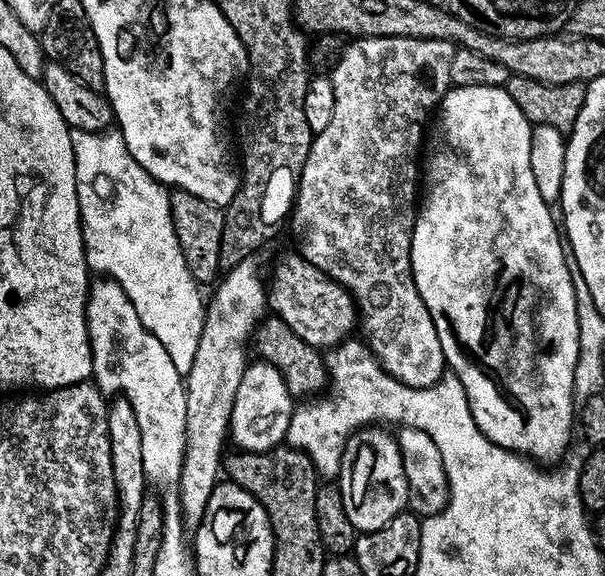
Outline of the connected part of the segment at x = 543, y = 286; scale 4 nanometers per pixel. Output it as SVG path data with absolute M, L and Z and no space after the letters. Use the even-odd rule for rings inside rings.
M472 84L471 86L450 87L440 100L439 107L435 112L435 118L436 116L437 121L434 122L433 129L431 129L431 127L428 129L427 143L423 148L423 199L419 204L417 218L413 221L413 237L411 238L411 270L413 271L413 281L419 290L419 298L423 298L423 302L431 314L431 322L435 322L435 328L439 334L439 342L442 343L448 371L459 378L459 382L467 394L467 402L469 403L471 414L475 418L475 426L479 426L479 430L488 440L495 442L501 448L505 448L509 452L516 452L519 456L532 458L536 463L542 466L556 465L558 461L562 459L560 456L568 450L569 439L572 438L573 432L575 436L575 397L573 394L573 387L575 386L575 368L579 362L577 285L575 283L574 273L571 271L570 261L567 259L567 248L563 243L563 236L559 231L559 224L555 219L554 209L547 202L543 202L543 197L540 196L539 189L535 186L535 178L531 175L531 134L533 133L533 125L530 124L529 119L523 114L523 110L519 110L519 106L515 106L515 98L511 98L511 94L504 86L475 86Z

